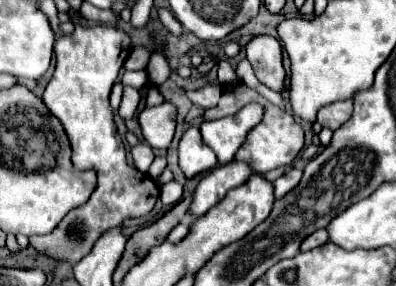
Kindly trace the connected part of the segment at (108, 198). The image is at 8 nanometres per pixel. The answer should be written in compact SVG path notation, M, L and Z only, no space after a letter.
M114 25L76 29L70 37L62 35L56 39L54 53L56 71L46 85L42 101L52 115L60 119L72 143L72 165L76 169L94 169L98 185L92 197L84 205L72 209L52 233L32 235L30 245L42 255L74 265L88 255L96 237L100 237L106 229L122 223L124 219L148 215L156 205L158 189L152 179L146 179L144 173L126 163L126 149L120 149L122 141L116 133L114 109L110 107L112 85L130 55L128 35Z

